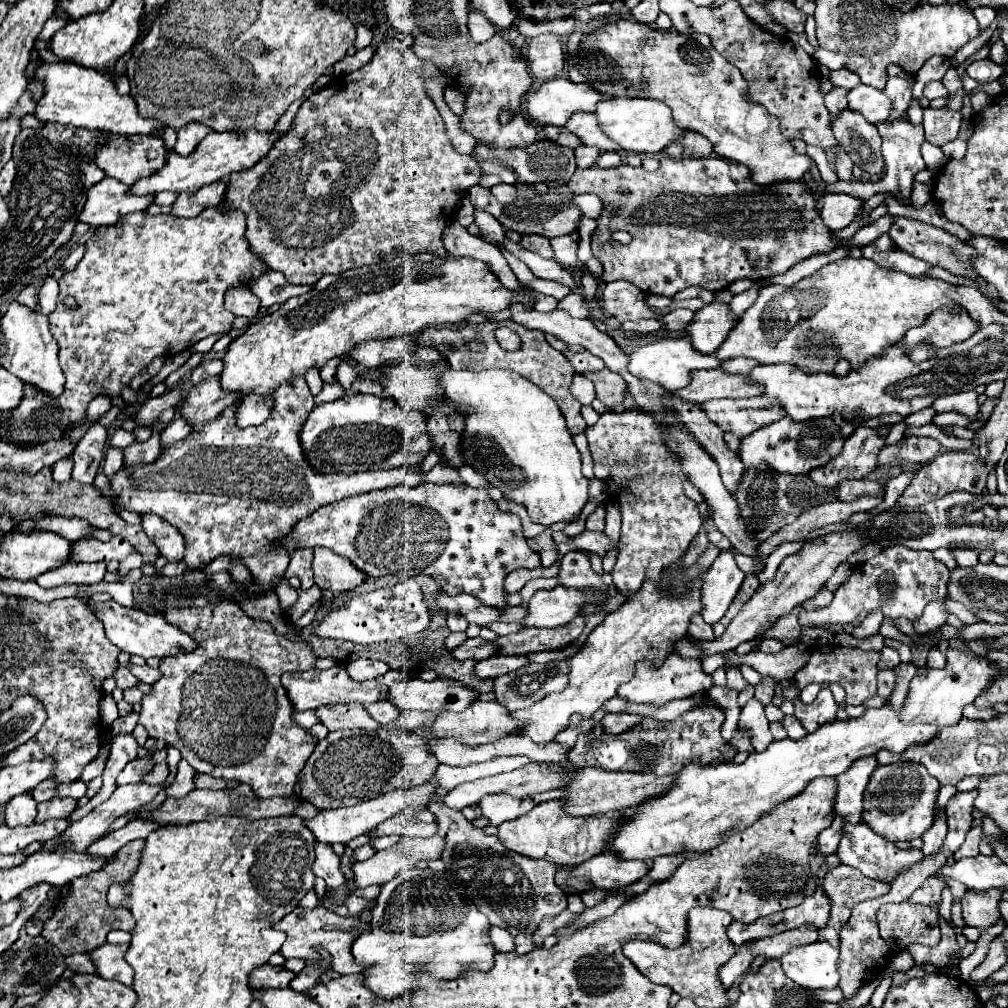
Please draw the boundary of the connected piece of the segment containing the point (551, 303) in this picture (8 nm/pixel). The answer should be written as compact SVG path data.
M533 293L535 295L535 299L537 299L537 303L535 303L535 309L537 311L553 311L555 307L557 307L557 299L553 299L553 297L543 297L541 299L541 295L539 293Z

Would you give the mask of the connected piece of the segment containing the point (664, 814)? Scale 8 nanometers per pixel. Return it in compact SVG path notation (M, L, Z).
M959 647L947 649L947 665L943 669L927 669L925 675L915 675L909 683L909 693L903 701L903 707L895 711L889 707L889 701L881 709L867 709L857 719L847 721L829 721L823 723L815 733L805 735L803 739L783 739L773 741L763 753L751 753L745 763L719 763L719 765L687 765L677 775L677 783L661 797L651 799L637 807L637 815L623 823L619 831L611 839L611 851L617 851L621 859L655 859L659 855L677 855L685 849L693 851L707 851L711 847L717 847L725 833L731 829L747 829L751 827L761 813L769 811L771 807L799 795L803 787L807 787L809 781L817 777L837 777L845 773L853 761L861 757L875 755L879 749L887 749L891 753L905 753L911 745L925 745L933 741L943 727L955 725L963 717L963 707L973 703L983 691L991 685L997 671L991 667L991 661L985 657L979 657L971 651L961 651Z

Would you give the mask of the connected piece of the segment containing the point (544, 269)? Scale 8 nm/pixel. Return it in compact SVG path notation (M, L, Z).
M505 239L505 249L509 253L513 253L517 259L521 259L531 271L535 277L539 279L551 279L551 281L557 281L557 283L563 283L567 285L569 289L577 289L579 285L575 283L573 275L561 265L557 263L555 259L543 259L539 255L531 255L531 251L523 251L523 247L519 247L519 243L511 243Z

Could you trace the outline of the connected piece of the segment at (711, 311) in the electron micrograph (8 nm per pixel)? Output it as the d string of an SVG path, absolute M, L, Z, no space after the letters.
M711 303L695 313L693 323L687 327L687 333L693 341L693 347L705 355L711 355L727 339L729 331L737 325L737 317L731 313L727 303Z

